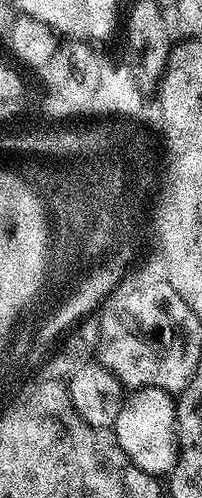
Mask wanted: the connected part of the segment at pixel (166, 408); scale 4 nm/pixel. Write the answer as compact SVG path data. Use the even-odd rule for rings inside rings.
M157 387L128 392L123 399L121 415L117 415L117 423L113 426L117 443L121 443L121 451L125 451L125 455L129 455L131 462L141 467L141 471L150 473L156 479L170 474L179 458L179 434L175 427L176 404L172 394Z

